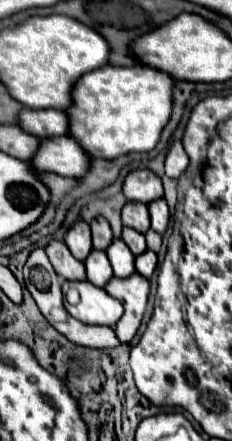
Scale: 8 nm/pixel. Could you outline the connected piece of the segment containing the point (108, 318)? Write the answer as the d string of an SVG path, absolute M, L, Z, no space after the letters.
M65 281L63 291L67 291L69 287L75 287L79 291L81 301L77 305L65 303L65 309L81 323L115 327L115 323L121 319L123 315L121 301L113 299L105 289L95 287L89 281Z

